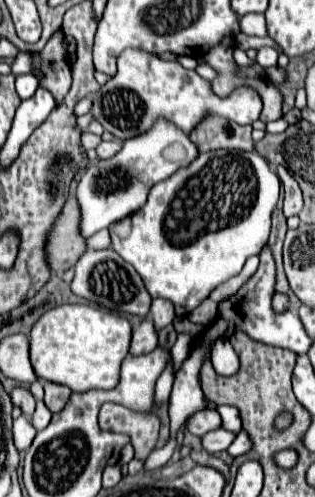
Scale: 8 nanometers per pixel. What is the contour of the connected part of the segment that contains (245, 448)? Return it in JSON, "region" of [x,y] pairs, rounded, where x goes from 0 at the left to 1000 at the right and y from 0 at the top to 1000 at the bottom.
{"region":[[[759,867],[752,871],[752,879],[746,879],[746,887],[733,891],[733,899],[721,903],[740,920],[759,920],[759,915],[778,915],[778,911],[790,911],[797,907],[797,899],[803,899],[803,891],[797,891],[797,879],[784,875],[784,867]]]}

